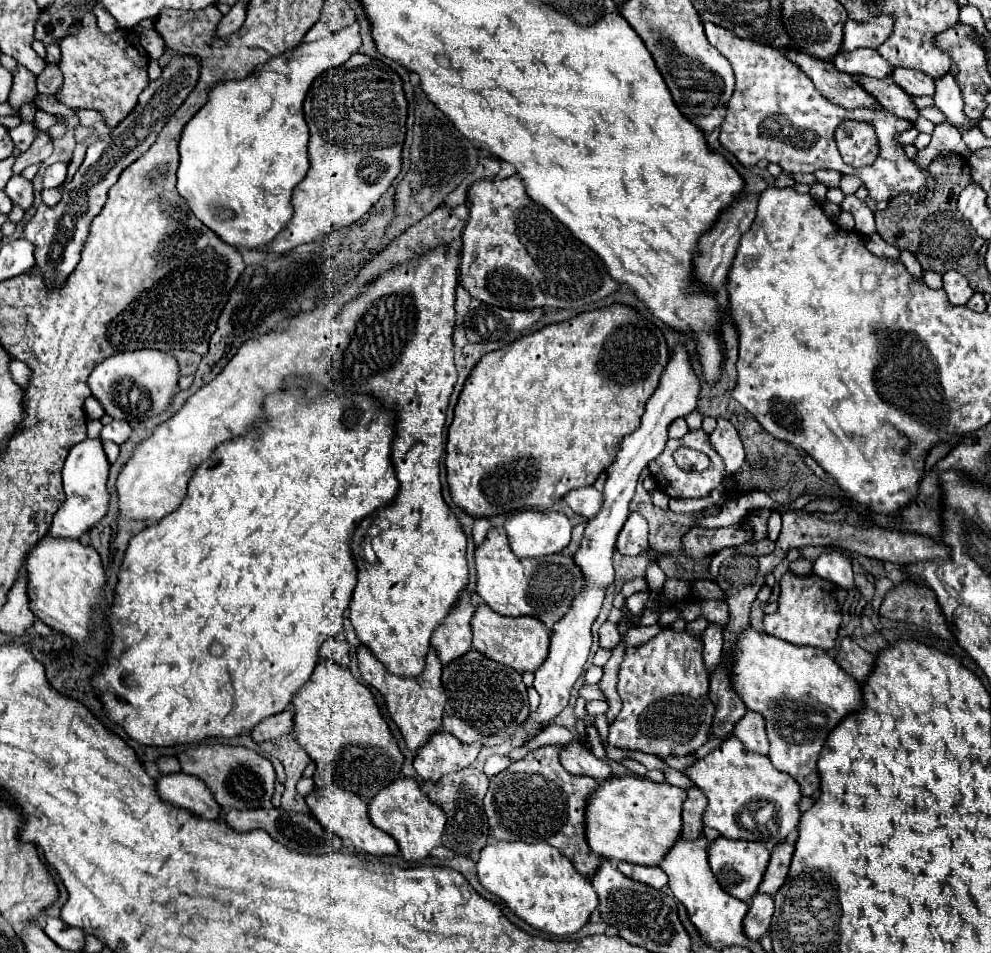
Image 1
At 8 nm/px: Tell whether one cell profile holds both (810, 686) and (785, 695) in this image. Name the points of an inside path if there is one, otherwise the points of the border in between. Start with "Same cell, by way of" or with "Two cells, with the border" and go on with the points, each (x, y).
Same cell, by way of (798, 689)

